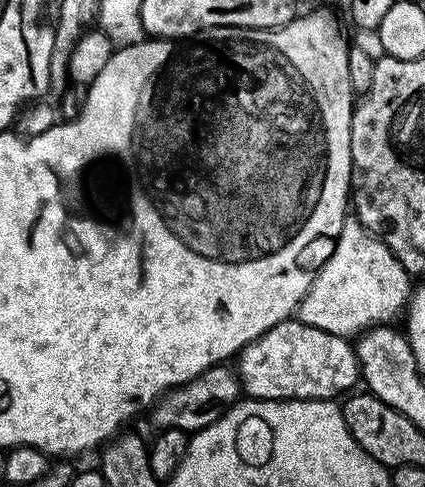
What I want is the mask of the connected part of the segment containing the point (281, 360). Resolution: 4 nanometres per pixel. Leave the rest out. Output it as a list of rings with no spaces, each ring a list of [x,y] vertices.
[[[297,318],[281,320],[238,353],[236,371],[242,382],[243,393],[255,400],[329,400],[349,393],[349,388],[359,383],[360,373],[354,344],[342,336],[345,335],[314,322],[303,322]]]

